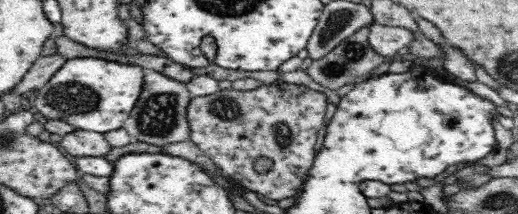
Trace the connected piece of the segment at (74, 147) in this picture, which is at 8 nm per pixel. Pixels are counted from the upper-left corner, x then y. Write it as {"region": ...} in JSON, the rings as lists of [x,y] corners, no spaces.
{"region":[[[76,129],[62,136],[58,145],[75,157],[104,157],[112,148],[104,138],[104,133],[81,129]]]}

